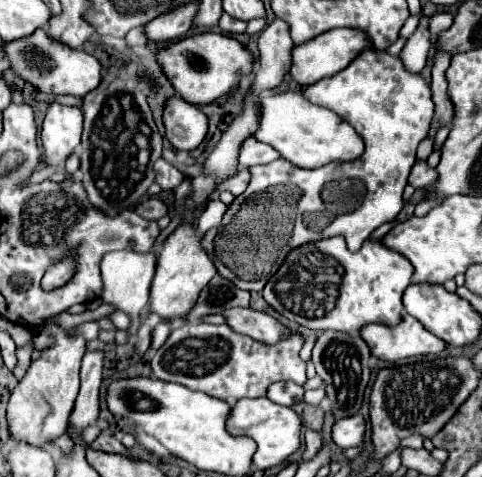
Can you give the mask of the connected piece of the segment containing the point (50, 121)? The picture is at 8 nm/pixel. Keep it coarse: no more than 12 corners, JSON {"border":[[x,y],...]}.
{"border":[[52,102],[42,124],[44,160],[60,168],[76,150],[82,110]]}

